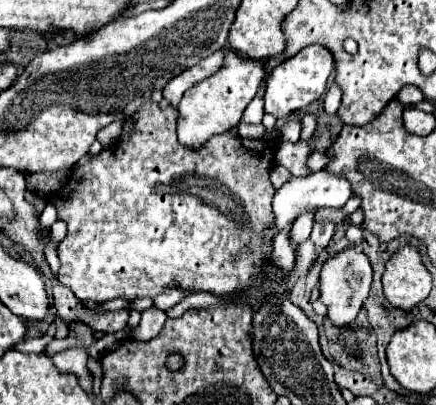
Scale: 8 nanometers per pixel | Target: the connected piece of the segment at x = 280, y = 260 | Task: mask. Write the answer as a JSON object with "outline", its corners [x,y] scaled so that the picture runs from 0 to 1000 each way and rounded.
{"outline":[[[674,546],[661,551],[647,568],[631,583],[631,607],[626,607],[626,632],[622,632],[622,652],[649,667],[667,667],[677,652],[677,617],[663,602],[661,575]]]}

